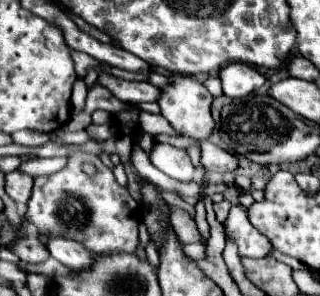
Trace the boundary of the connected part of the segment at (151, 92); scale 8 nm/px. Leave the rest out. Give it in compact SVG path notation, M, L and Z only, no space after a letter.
M98 71L98 83L106 87L116 99L124 103L142 103L142 101L156 101L160 97L160 89L152 83L136 83L120 79L108 71Z

